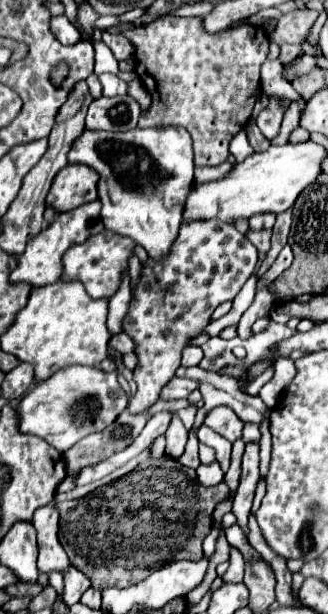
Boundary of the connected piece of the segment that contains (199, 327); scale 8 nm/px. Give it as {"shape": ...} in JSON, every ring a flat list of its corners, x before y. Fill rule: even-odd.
{"shape":[[193,221,191,225,181,225,171,257,163,265,151,265,151,259,143,265,135,301,131,301,125,319,125,333,135,341,135,355,139,357,133,373,137,393,129,399,129,413,145,413,159,401,161,389,171,381,181,363,183,347,203,331,217,305,235,299,255,265,255,245,235,225,227,225,225,221]]}

